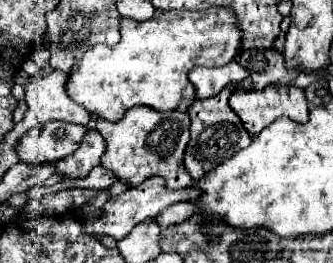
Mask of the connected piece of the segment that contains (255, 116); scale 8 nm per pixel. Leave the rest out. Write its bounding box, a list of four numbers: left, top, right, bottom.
[229,87,309,135]

